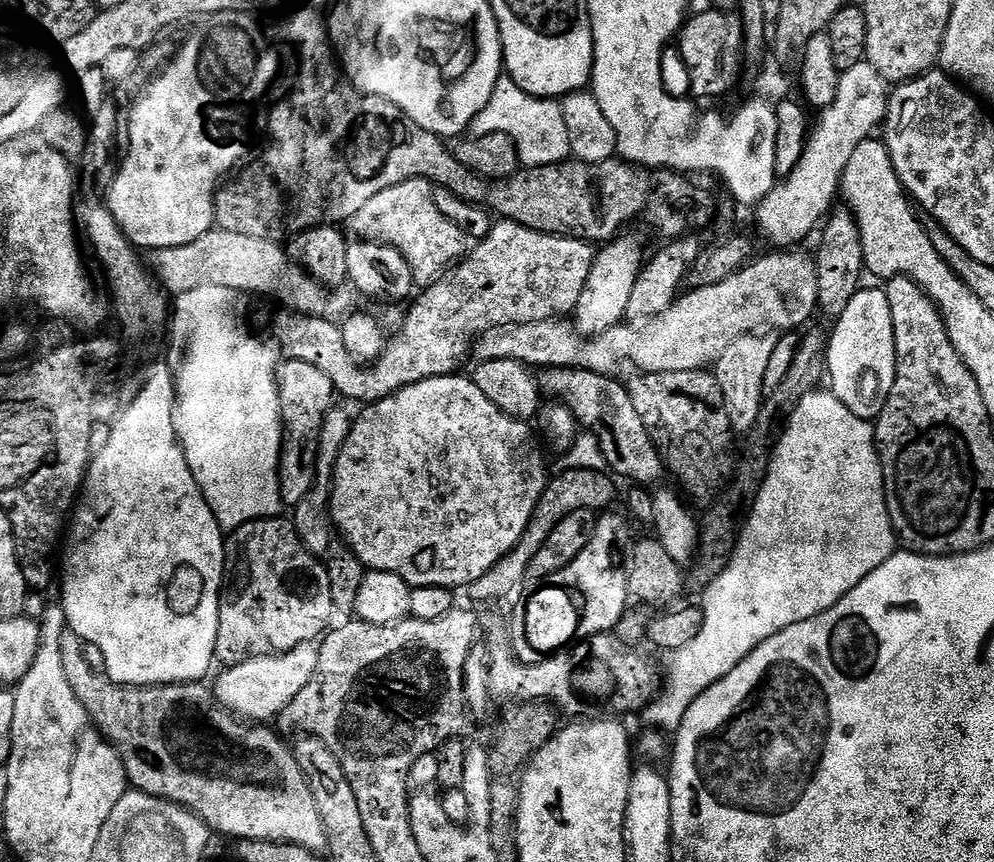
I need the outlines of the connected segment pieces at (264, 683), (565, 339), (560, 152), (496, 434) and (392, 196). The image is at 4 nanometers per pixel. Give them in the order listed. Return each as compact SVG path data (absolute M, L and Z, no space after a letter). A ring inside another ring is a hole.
M315 643L297 645L291 652L261 658L248 658L244 663L224 670L214 687L218 703L244 722L272 722L276 715L287 713L289 706L302 694L316 672L319 647Z
M804 250L773 251L773 256L749 263L718 285L689 291L689 296L681 295L643 327L621 322L608 332L591 337L581 348L582 337L571 323L548 321L545 324L519 324L515 328L485 334L475 345L474 356L480 362L517 360L533 370L585 368L613 378L619 377L620 368L627 364L636 368L632 370L637 373L654 376L708 370L743 336L788 334L803 329L803 324L812 315L817 315L816 262L809 253L807 256L800 251Z
M511 82L497 84L491 103L476 118L474 127L477 128L475 131L482 136L510 137L516 144L521 165L528 170L543 170L551 167L552 164L563 164L572 156L570 134L564 121L563 107L555 99L526 94L526 90L522 90L518 85Z
M464 374L454 376L439 376L418 382L414 386L395 392L377 404L365 407L364 412L353 423L352 433L342 446L342 454L338 458L336 477L332 483L332 502L330 511L332 522L337 533L344 535L348 543L347 551L364 564L365 569L373 572L389 572L401 576L412 588L446 588L449 590L467 589L469 584L478 582L482 574L486 574L494 565L509 556L524 539L528 531L528 523L536 513L538 502L546 490L550 479L550 471L544 465L545 449L523 420L515 420L506 415L478 386Z
M413 180L382 193L374 205L373 241L397 248L406 258L417 285L431 286L465 259L466 233L450 220L434 202L436 188L429 180Z

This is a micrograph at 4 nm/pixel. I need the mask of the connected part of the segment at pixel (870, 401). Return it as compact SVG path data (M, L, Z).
M861 287L859 292L850 298L850 306L834 322L836 328L828 336L828 370L827 379L832 380L830 391L843 402L860 420L875 421L882 414L890 394L894 390L896 377L896 343L894 342L894 318L890 314L888 293L883 287Z

